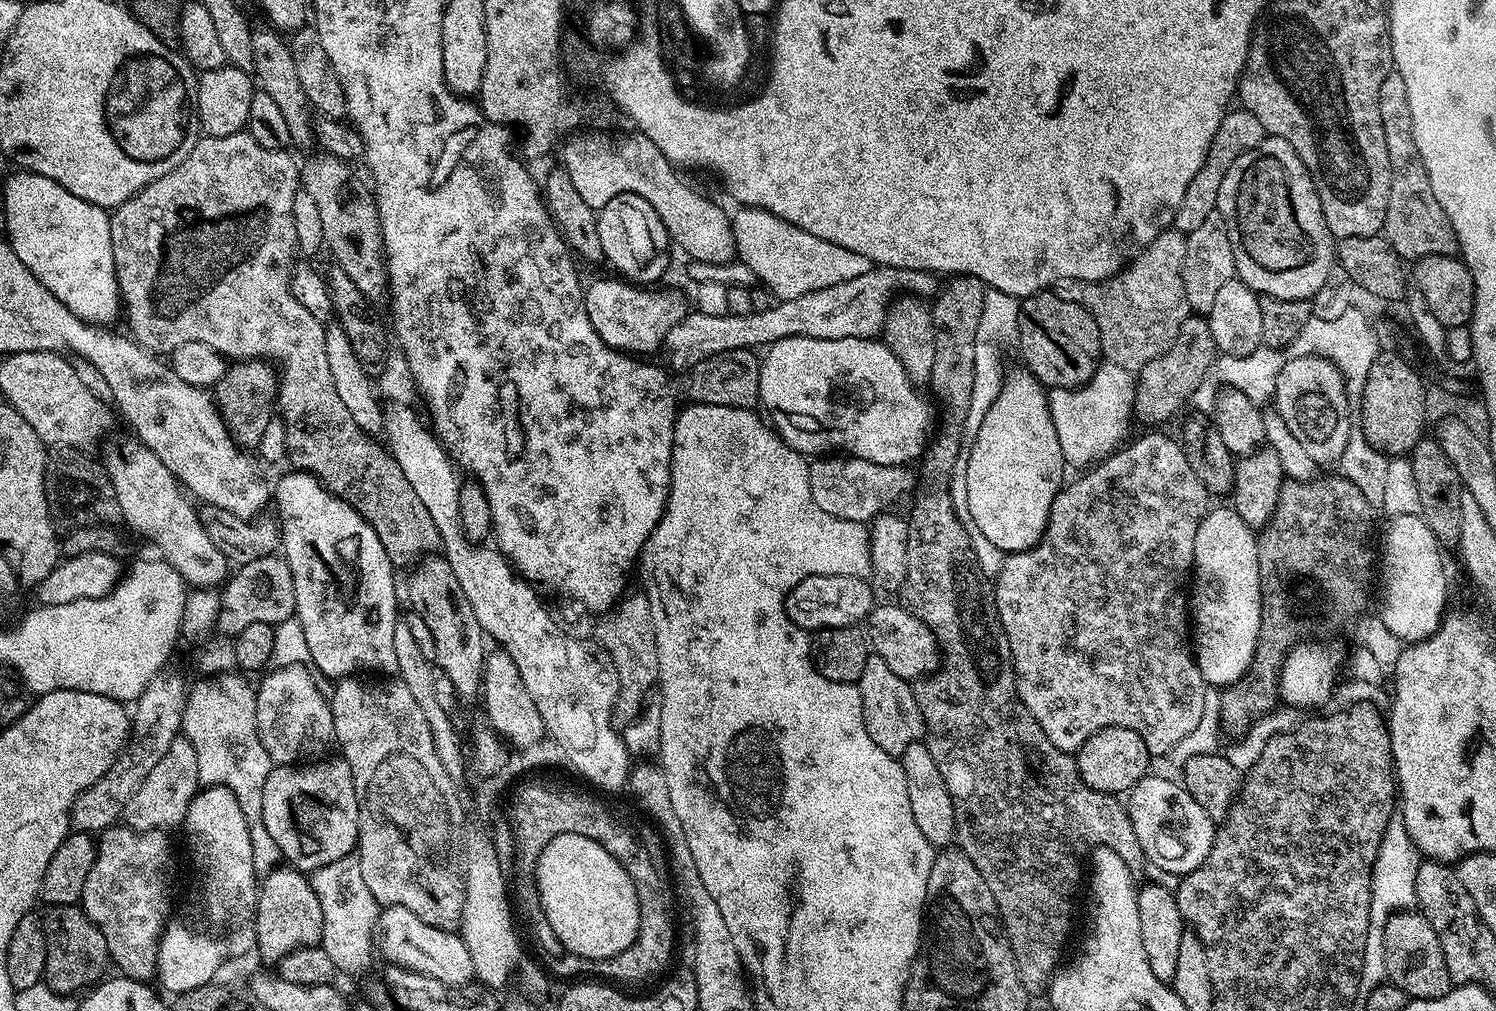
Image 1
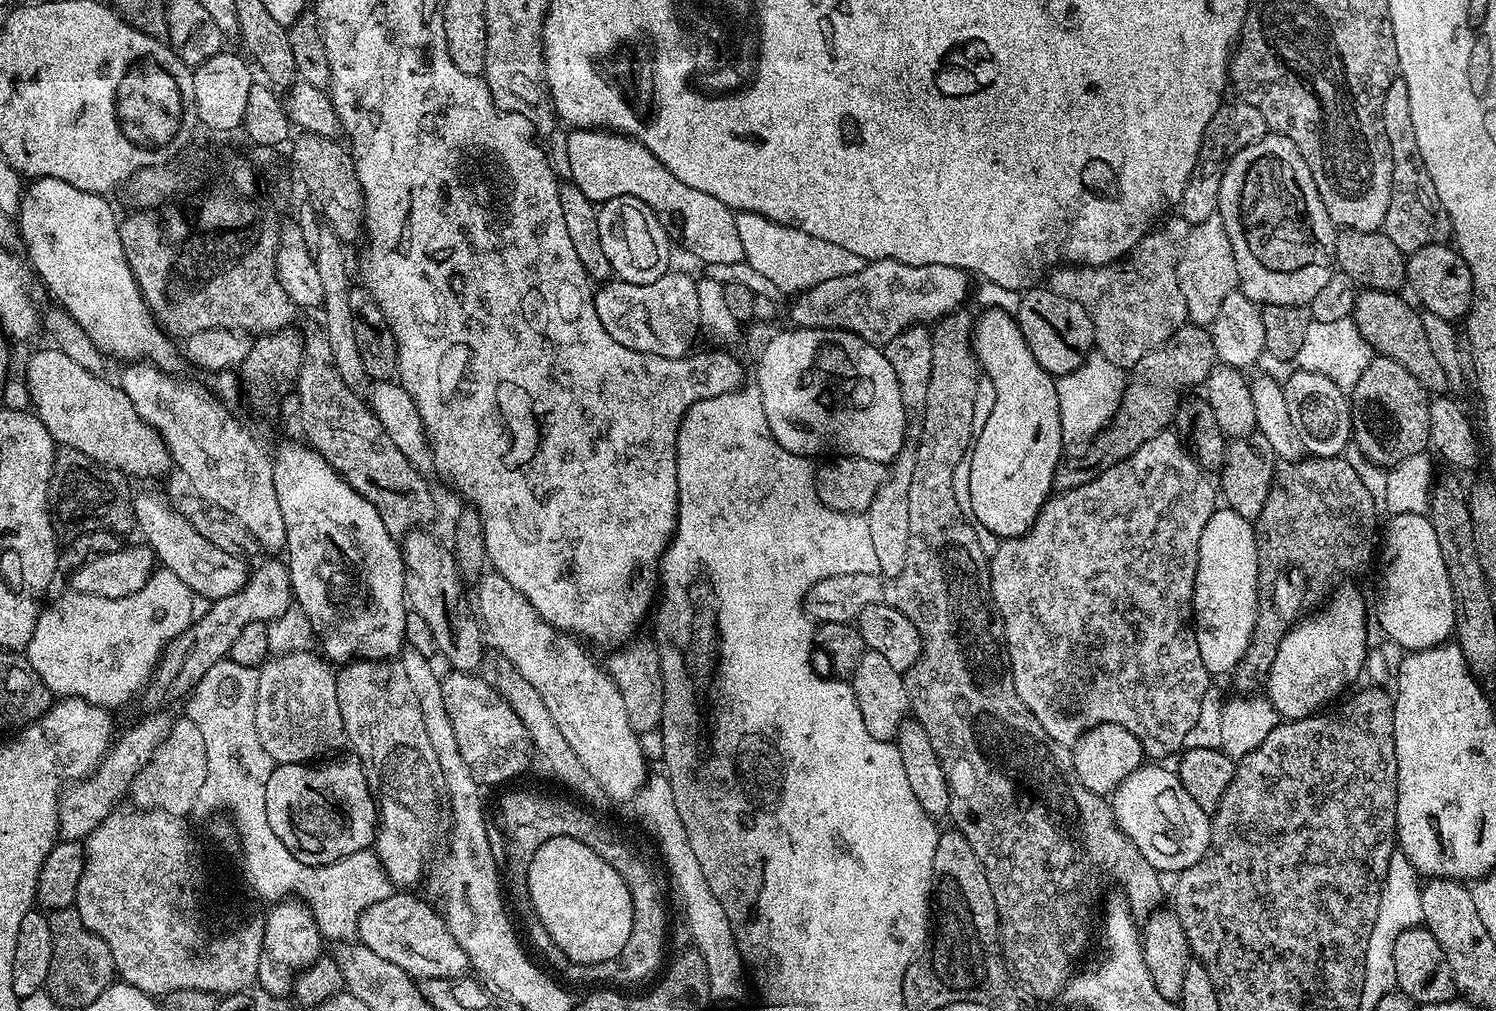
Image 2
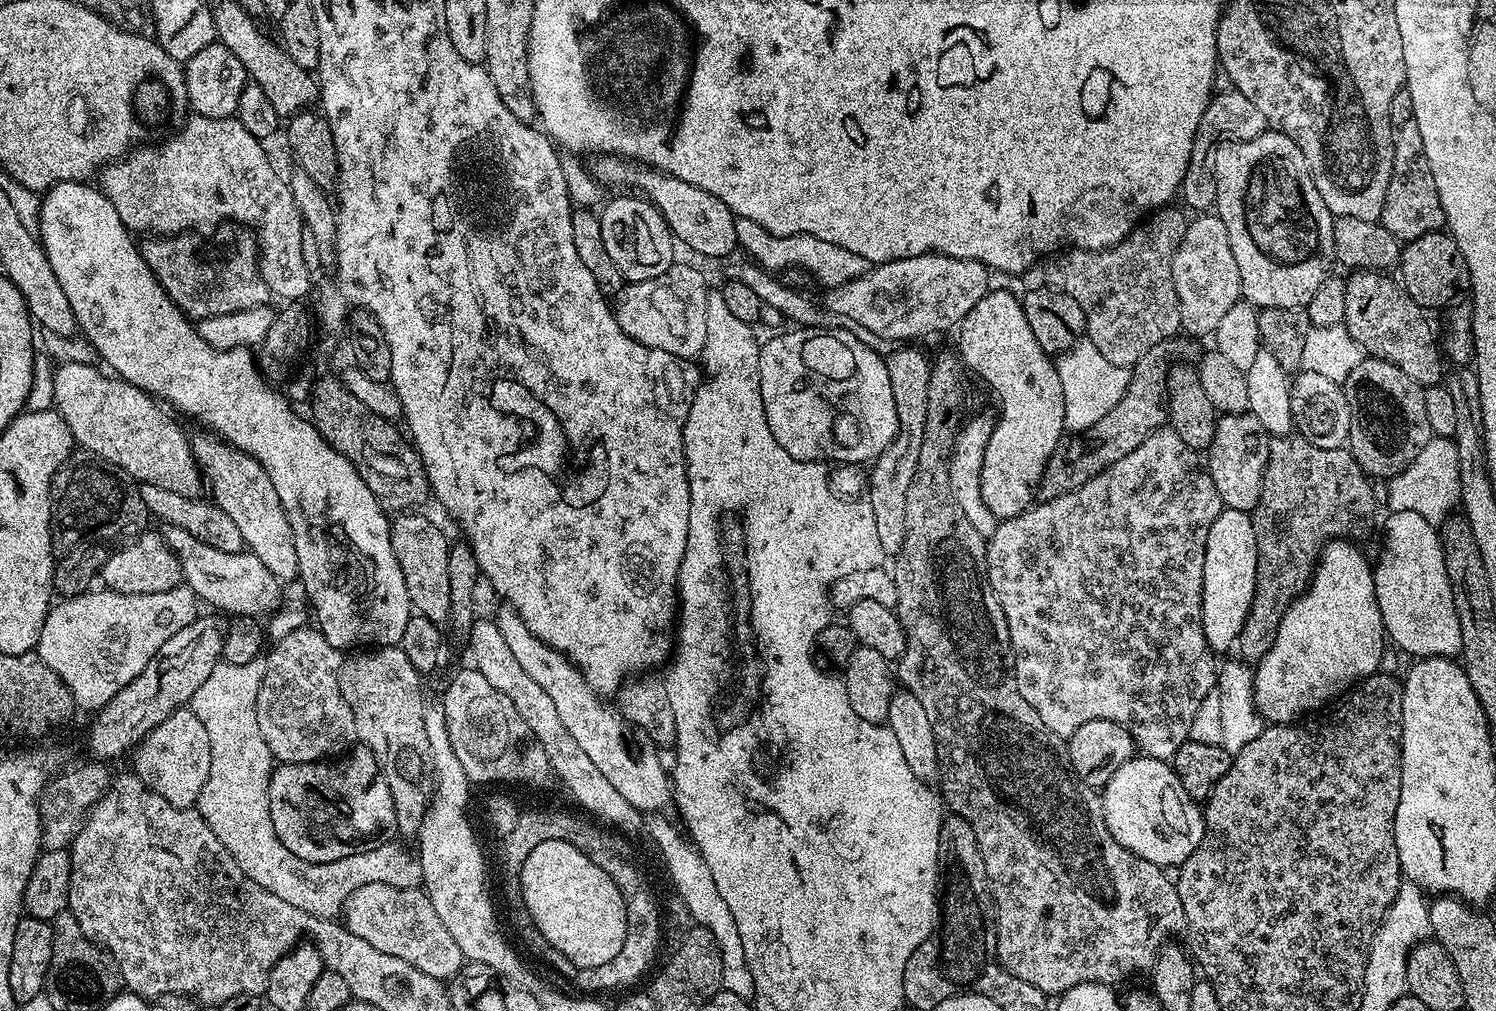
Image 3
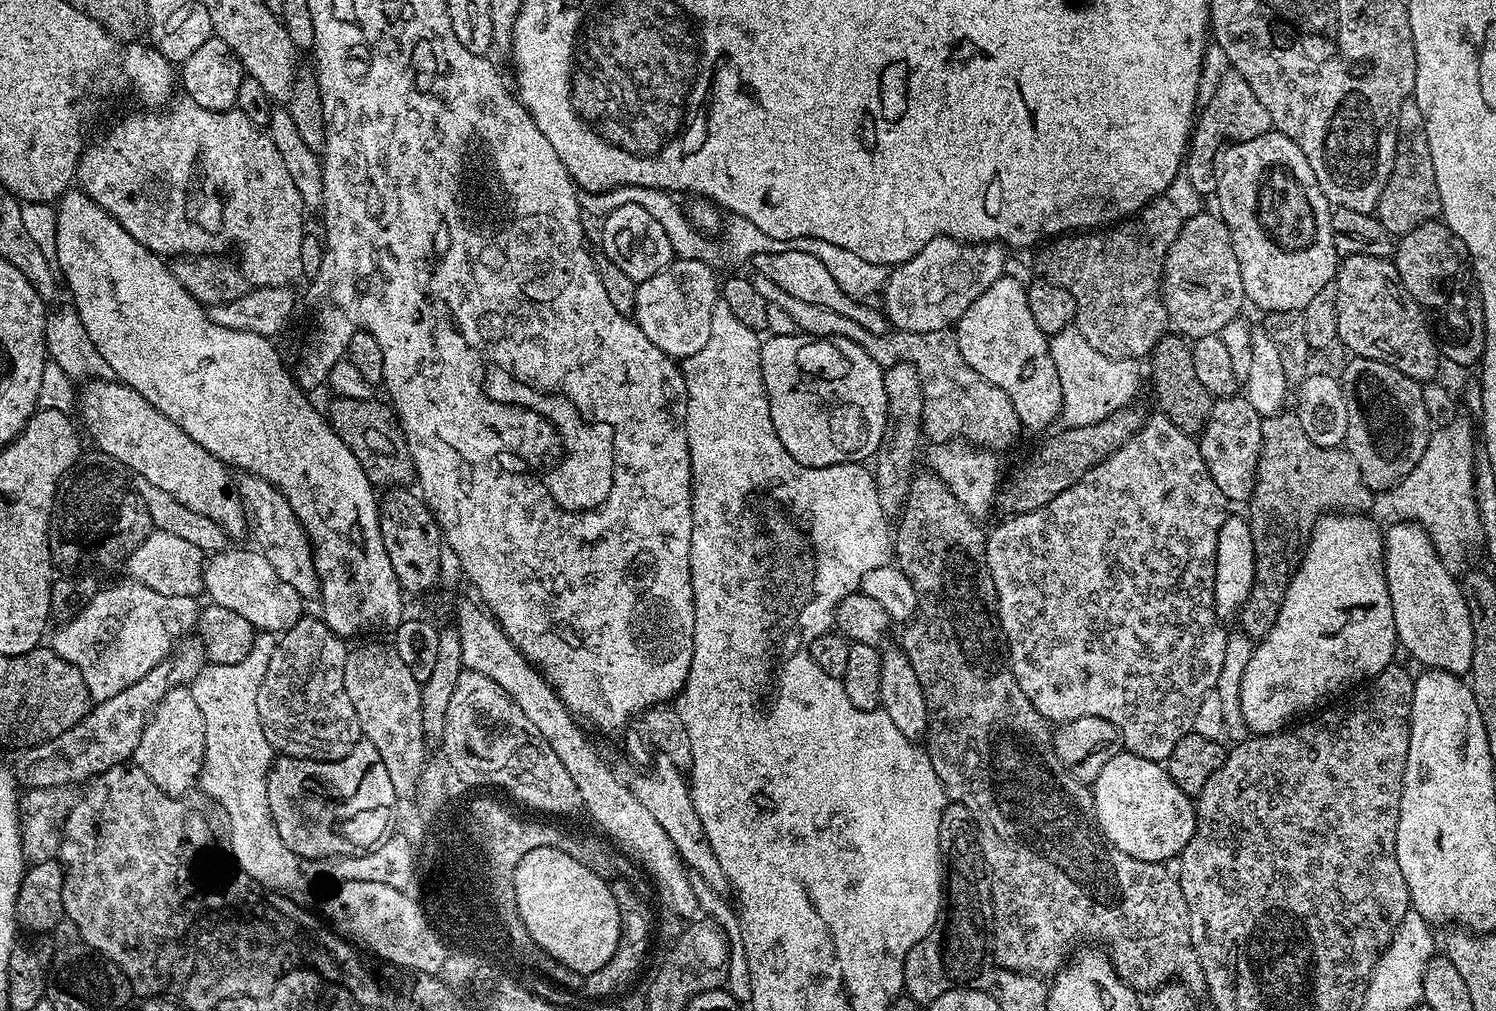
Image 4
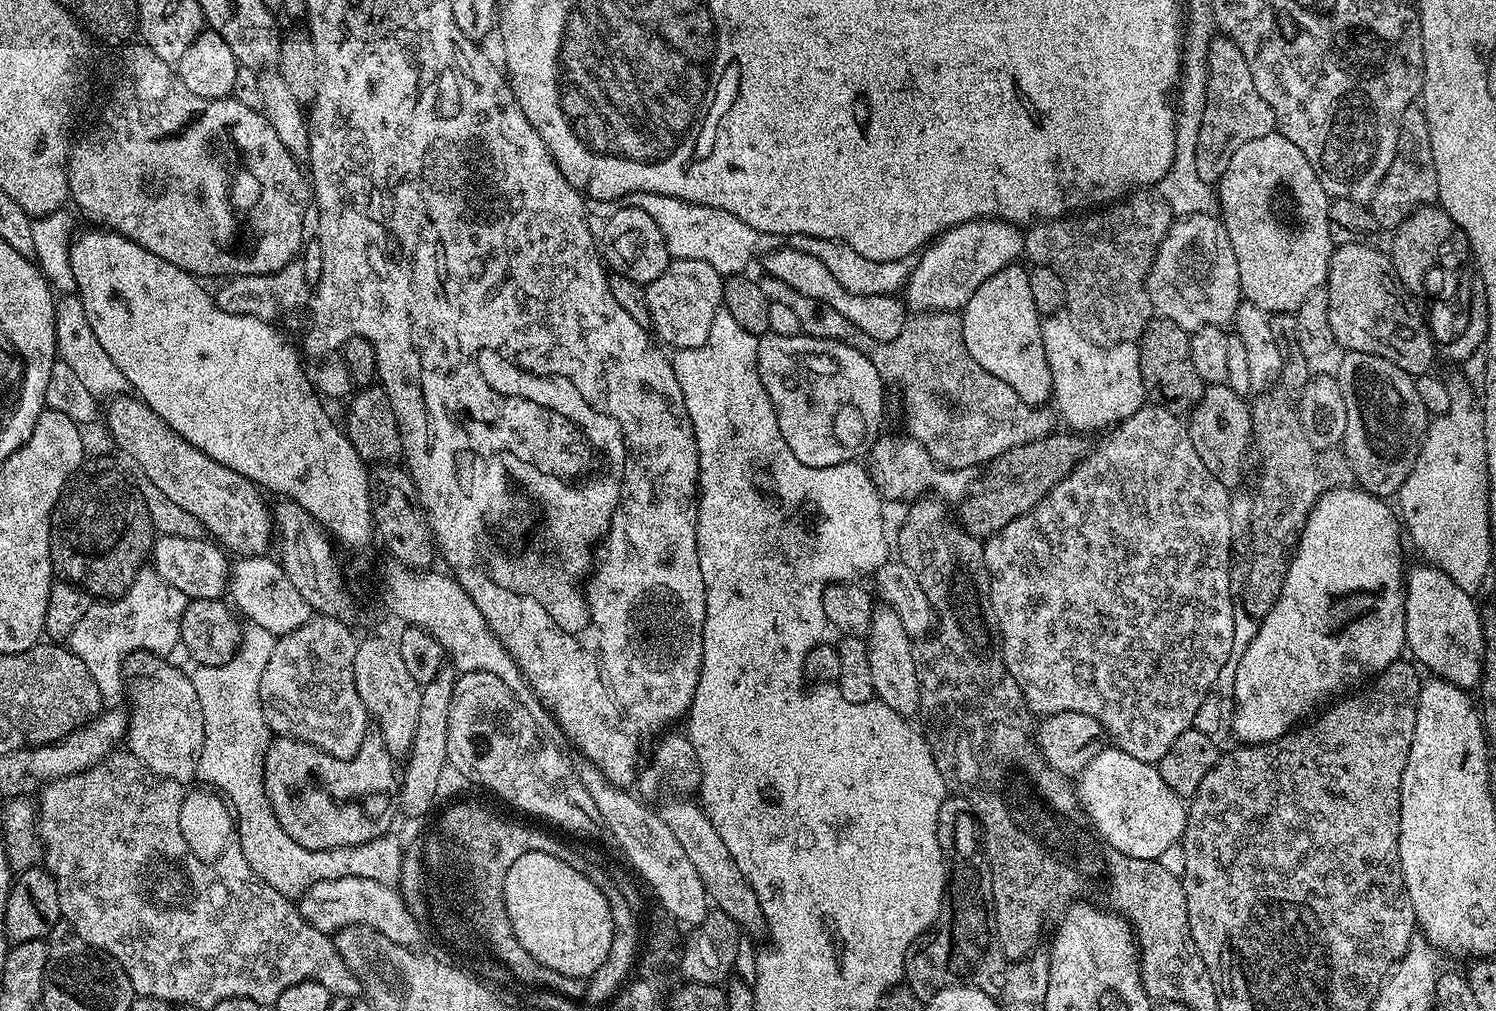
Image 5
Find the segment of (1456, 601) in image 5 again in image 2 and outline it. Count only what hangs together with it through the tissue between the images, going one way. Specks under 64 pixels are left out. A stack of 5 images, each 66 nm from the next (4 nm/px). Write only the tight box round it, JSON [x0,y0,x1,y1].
[1374,512,1456,650]

